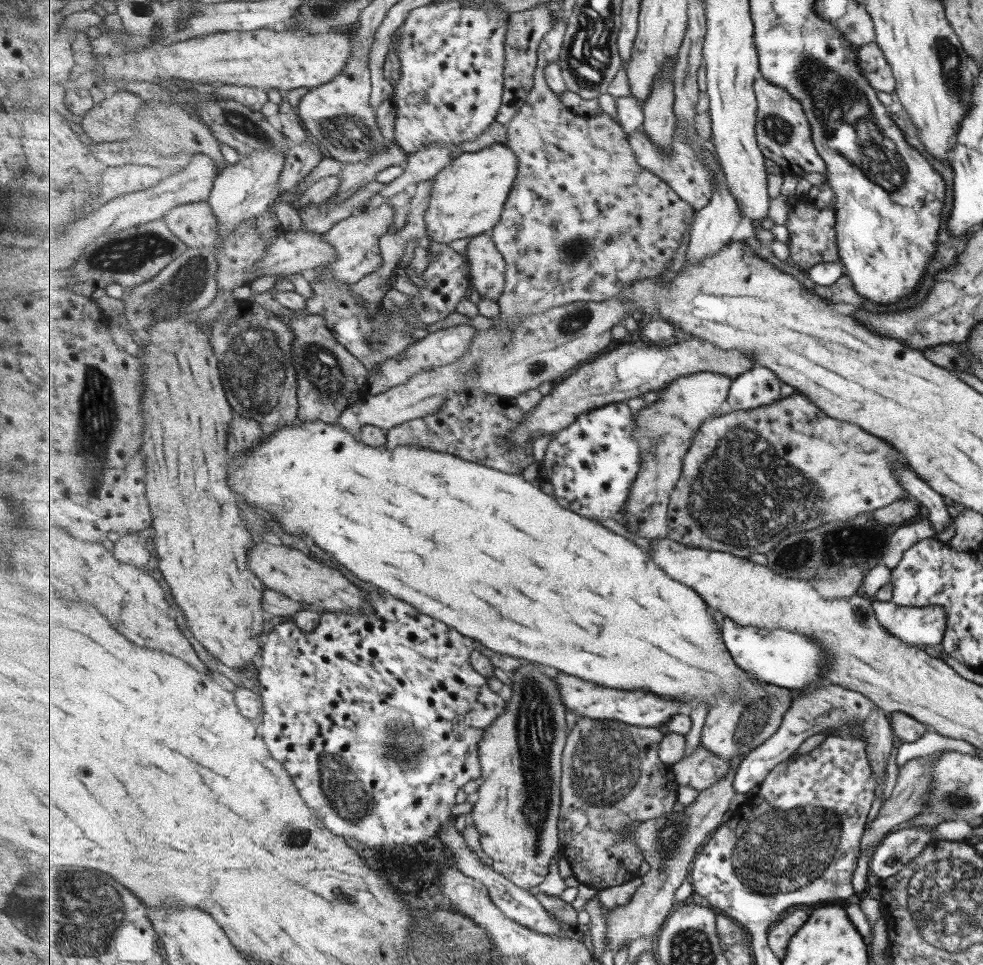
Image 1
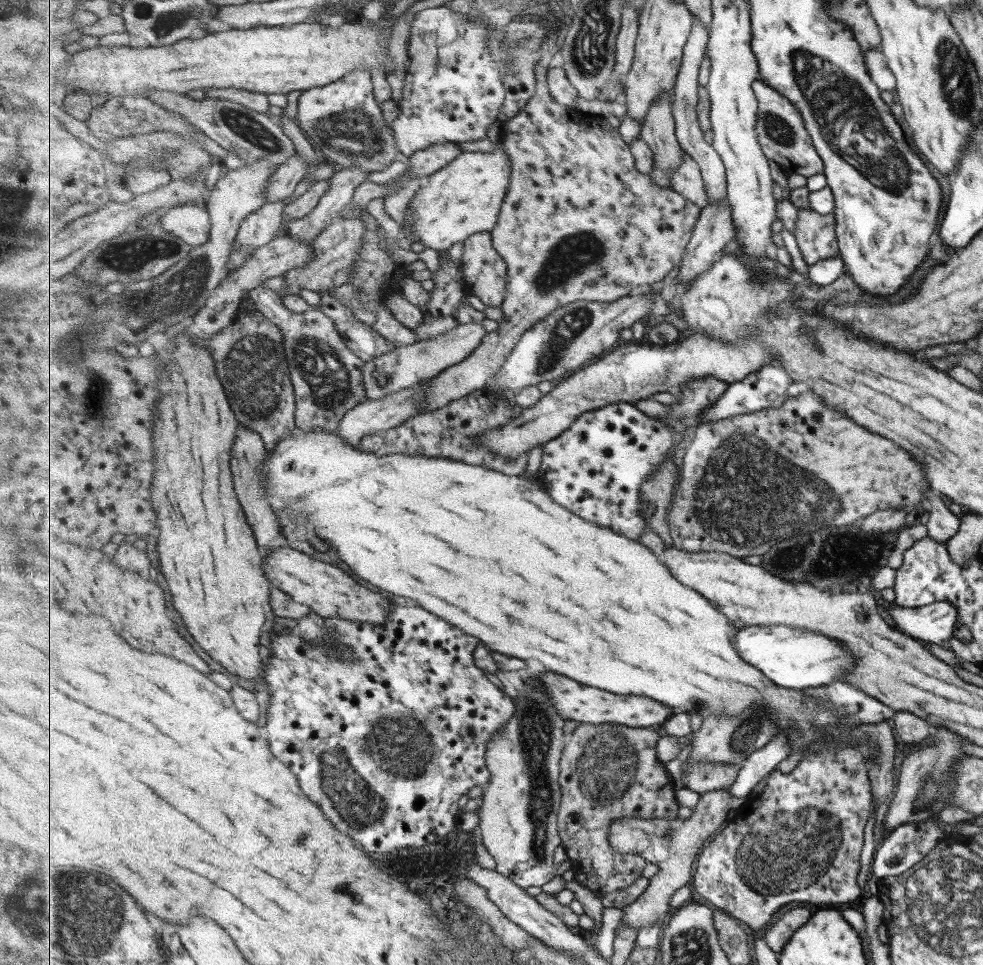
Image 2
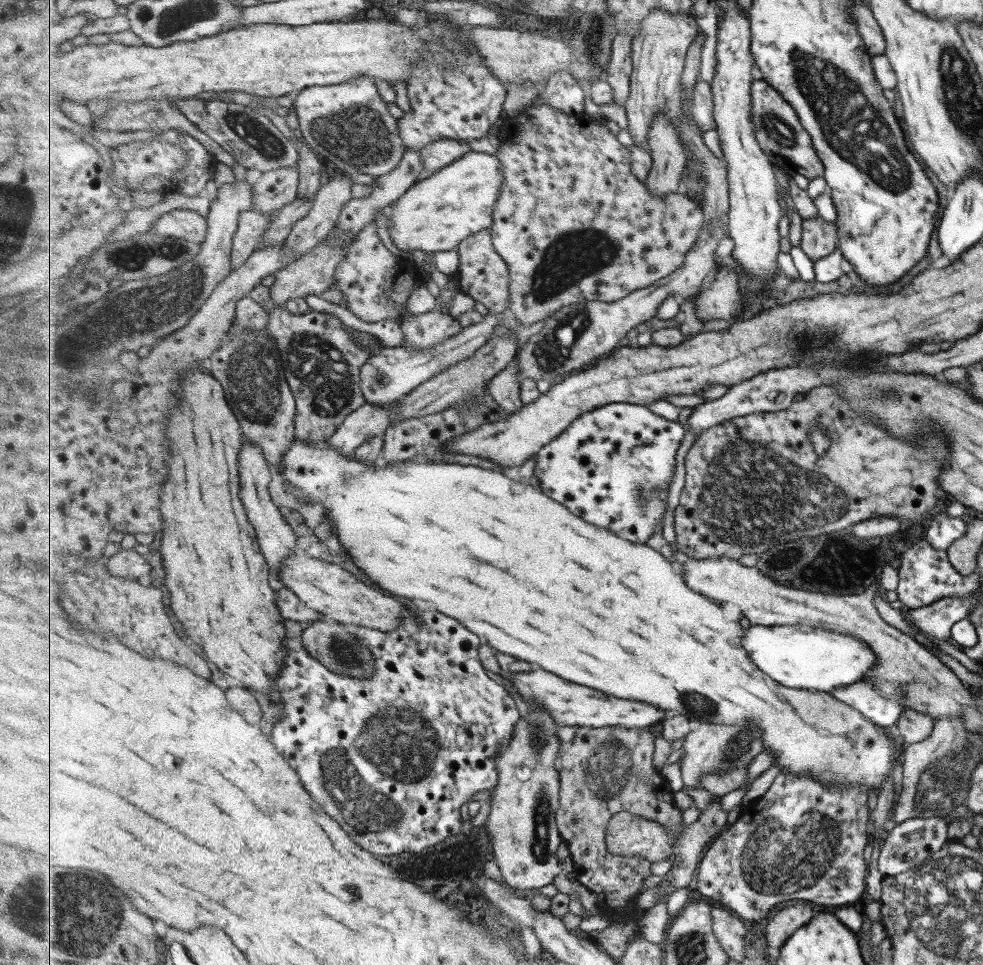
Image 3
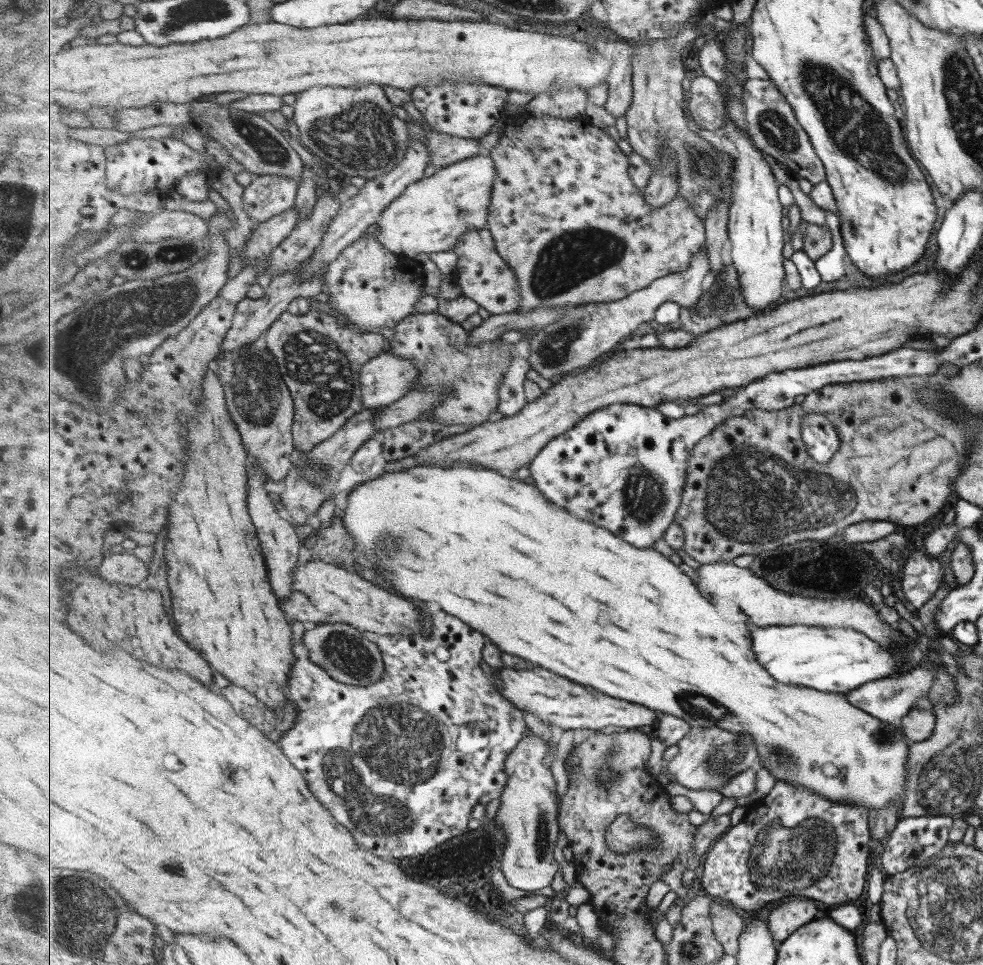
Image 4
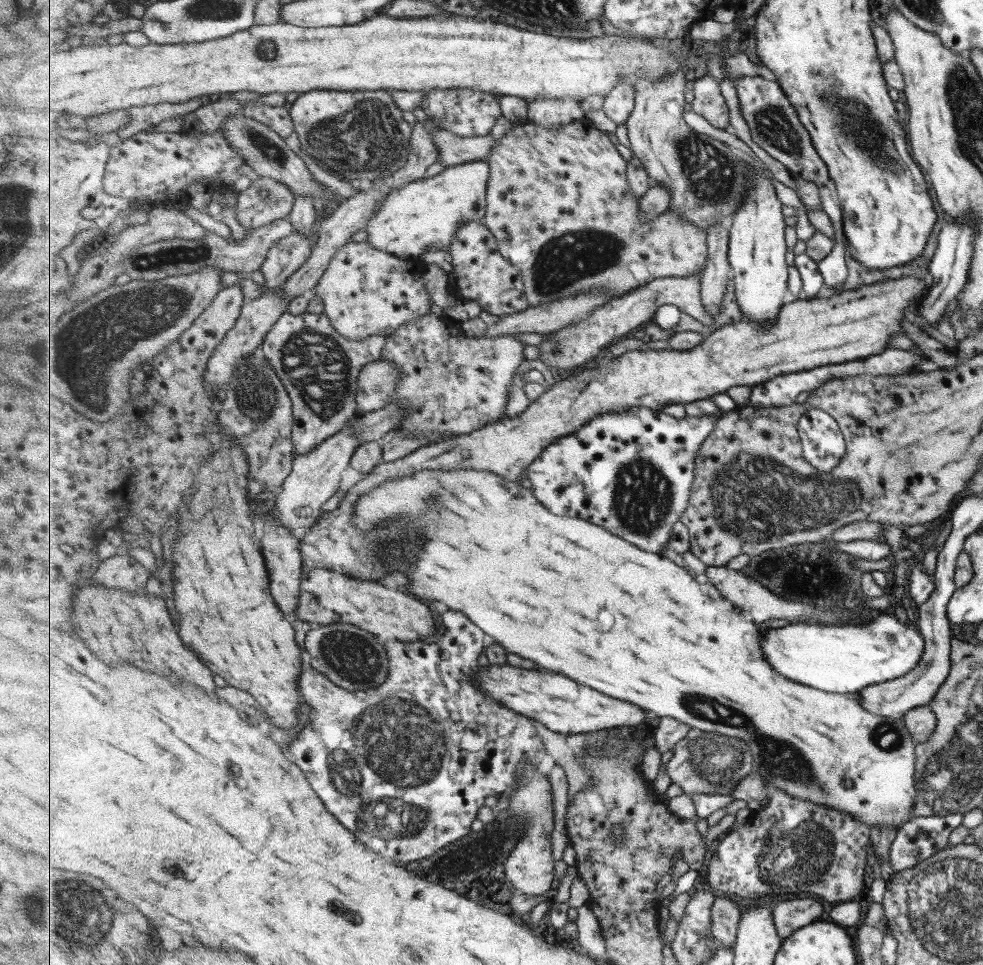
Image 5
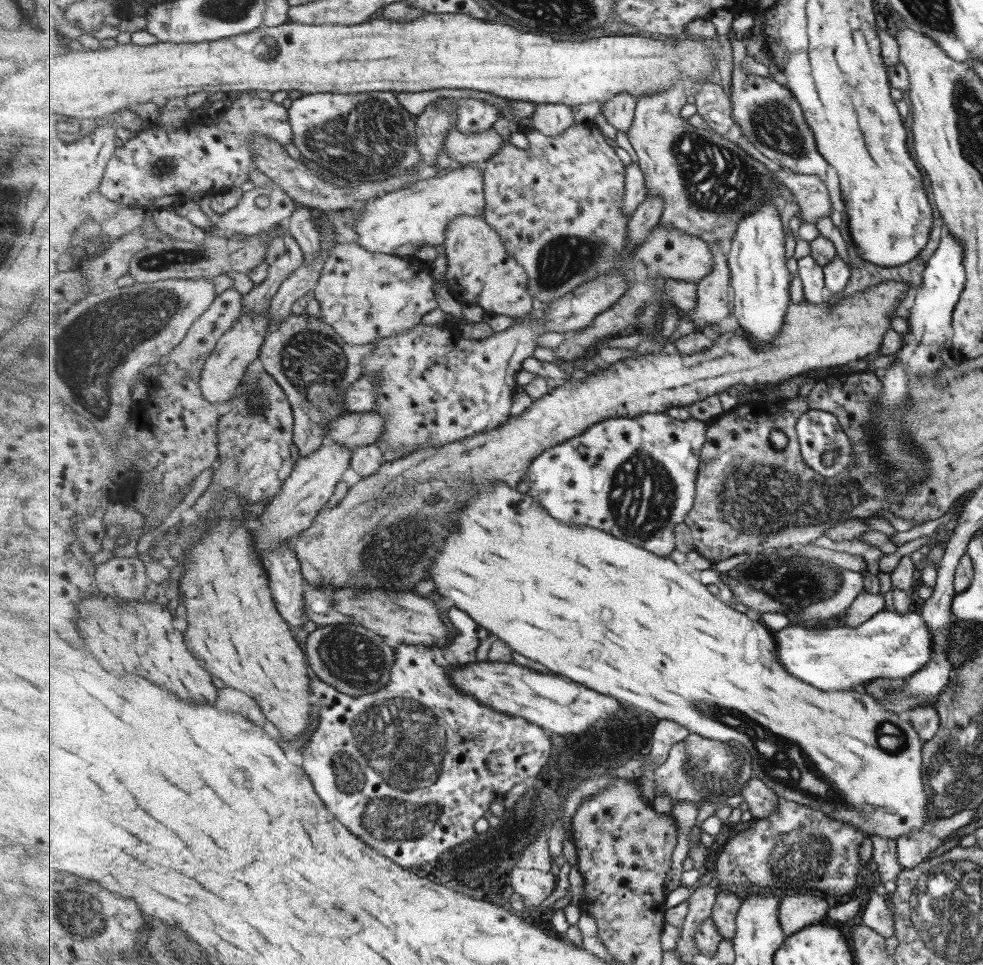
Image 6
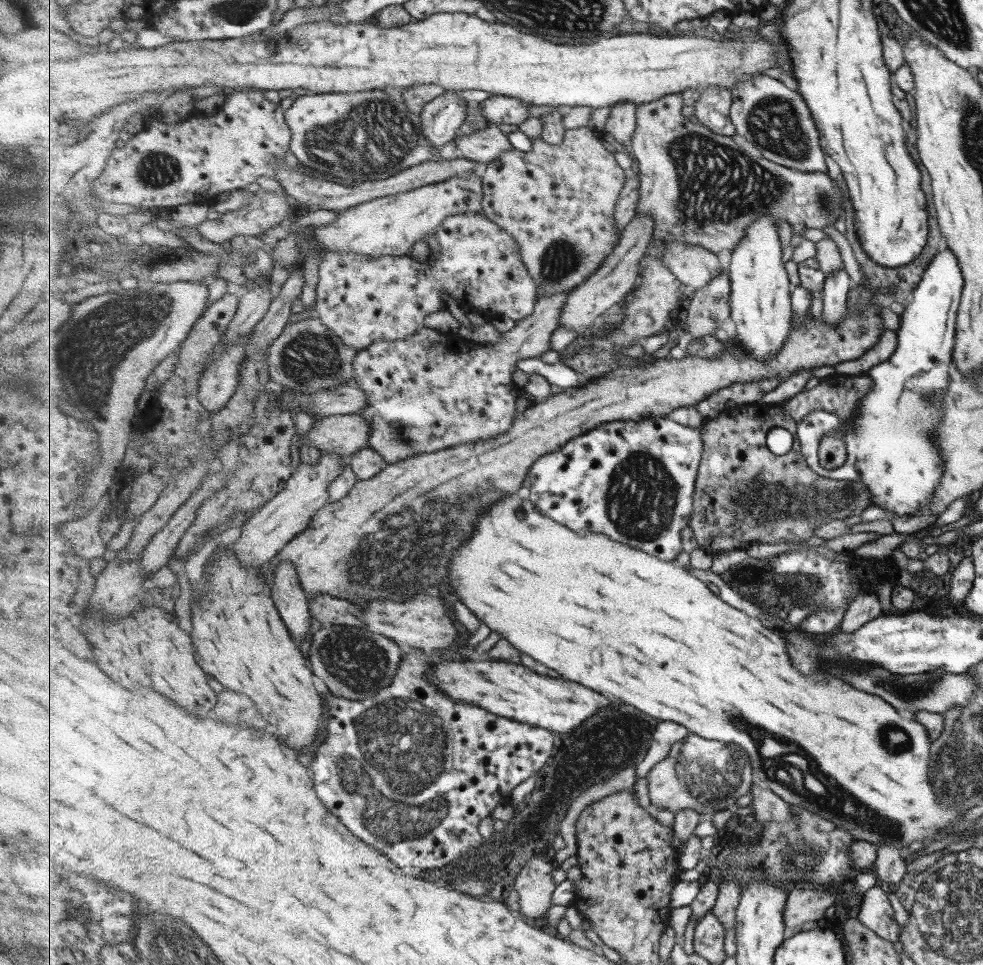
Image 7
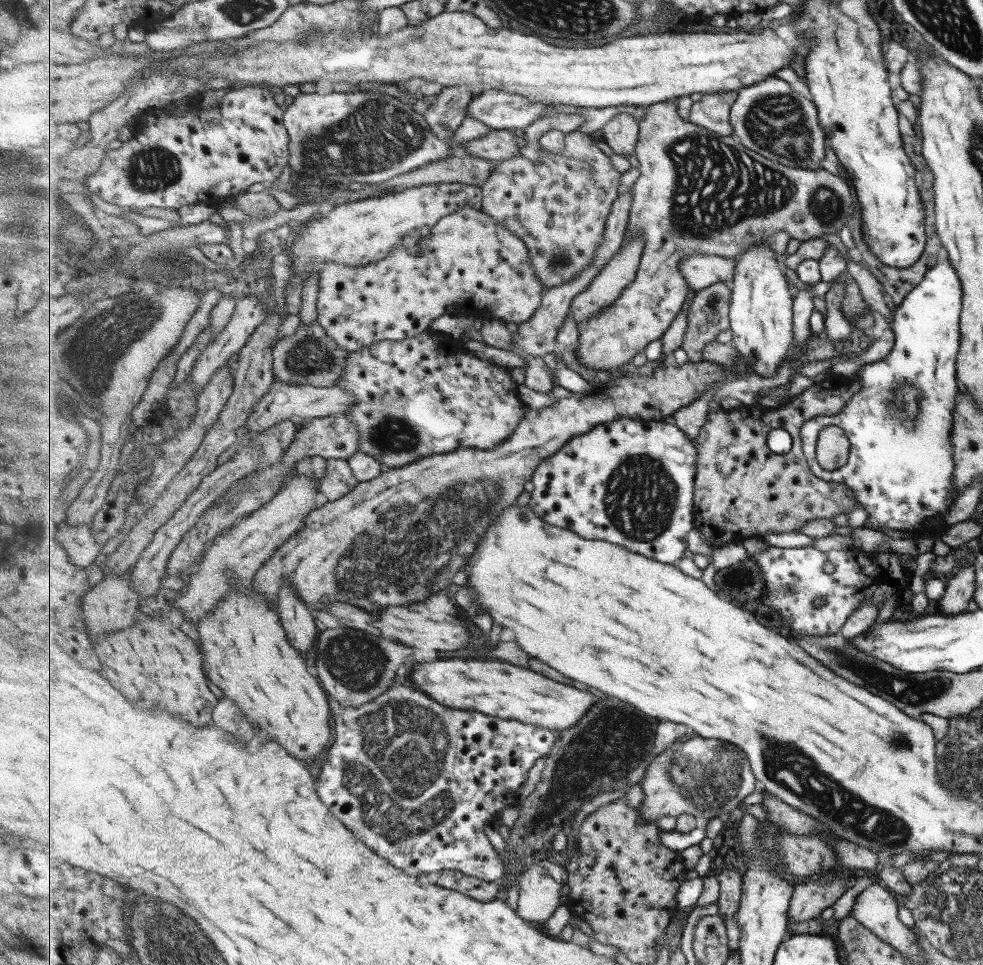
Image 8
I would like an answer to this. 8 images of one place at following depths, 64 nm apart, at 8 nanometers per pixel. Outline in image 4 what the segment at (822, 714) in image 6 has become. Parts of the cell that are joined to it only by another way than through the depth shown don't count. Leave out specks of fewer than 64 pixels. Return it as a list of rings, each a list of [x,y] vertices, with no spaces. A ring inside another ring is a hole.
[[[421,465],[417,466],[417,468],[409,468],[409,470],[403,470],[403,472],[389,472],[389,474],[381,473],[371,480],[367,480],[367,482],[361,482],[360,484],[357,484],[357,486],[354,486],[350,492],[347,492],[347,496],[345,497],[349,498],[349,500],[346,500],[347,508],[344,507],[340,516],[343,517],[343,521],[345,521],[345,524],[347,524],[347,528],[349,528],[349,530],[355,534],[357,542],[359,542],[359,544],[361,544],[361,546],[367,550],[367,556],[369,556],[369,560],[371,560],[373,564],[379,564],[381,568],[385,568],[385,574],[389,574],[389,572],[391,572],[391,574],[395,574],[395,576],[399,578],[399,580],[395,582],[395,586],[397,586],[397,590],[401,590],[403,594],[407,594],[407,596],[413,596],[413,598],[421,598],[421,600],[427,600],[427,602],[429,602],[429,600],[435,600],[435,602],[439,602],[439,604],[443,606],[443,610],[447,610],[449,614],[455,614],[455,616],[463,618],[467,624],[475,626],[479,632],[483,632],[483,634],[491,636],[491,640],[493,640],[493,642],[495,642],[495,644],[497,644],[501,650],[507,650],[509,654],[515,654],[515,656],[521,656],[521,658],[525,658],[525,660],[529,660],[529,662],[535,662],[535,664],[539,664],[539,666],[543,666],[543,668],[547,668],[547,670],[551,670],[551,672],[555,672],[555,674],[567,676],[567,678],[571,678],[571,680],[575,680],[575,682],[579,682],[579,684],[585,684],[585,686],[593,686],[593,688],[599,688],[599,690],[603,690],[605,694],[611,694],[613,698],[623,698],[623,700],[629,700],[629,702],[635,702],[635,704],[647,706],[647,708],[651,708],[651,710],[655,710],[661,715],[673,715],[679,718],[683,718],[683,720],[687,720],[687,722],[692,724],[694,727],[719,727],[723,728],[723,730],[729,730],[729,732],[735,732],[737,734],[745,732],[746,735],[754,736],[754,744],[756,745],[759,754],[758,764],[760,764],[762,768],[768,770],[770,776],[775,781],[783,780],[783,782],[791,782],[791,784],[795,784],[795,786],[805,786],[807,790],[813,790],[815,794],[819,794],[821,798],[827,798],[830,799],[831,802],[839,802],[839,804],[865,806],[867,811],[876,811],[881,810],[881,808],[887,808],[887,806],[893,806],[893,808],[895,808],[895,812],[897,813],[897,819],[902,819],[901,815],[898,815],[898,813],[899,810],[901,810],[903,798],[905,798],[903,788],[905,788],[905,776],[907,776],[907,758],[910,744],[907,741],[905,735],[903,735],[903,731],[901,731],[897,725],[886,726],[883,724],[883,721],[879,721],[879,719],[873,718],[873,716],[867,714],[866,711],[859,710],[859,707],[856,707],[854,704],[852,704],[843,693],[826,693],[819,690],[813,690],[807,686],[792,686],[791,684],[777,681],[766,670],[766,668],[762,666],[762,663],[759,662],[758,654],[754,652],[753,626],[748,622],[737,622],[736,624],[733,624],[733,622],[727,622],[727,620],[723,620],[723,618],[719,616],[719,612],[717,612],[717,606],[711,602],[711,599],[707,600],[707,598],[705,598],[703,592],[699,590],[699,586],[695,585],[693,578],[691,578],[691,576],[687,576],[687,574],[685,574],[685,572],[679,568],[679,565],[671,562],[669,558],[665,558],[661,552],[657,552],[655,549],[647,550],[647,548],[643,549],[637,546],[633,546],[633,544],[627,542],[619,535],[613,534],[613,532],[610,530],[607,530],[606,528],[603,528],[594,522],[589,522],[586,519],[582,519],[573,515],[569,510],[567,510],[567,508],[559,508],[559,506],[555,506],[553,502],[546,500],[546,496],[535,485],[525,484],[524,481],[519,480],[516,477],[509,478],[496,470],[485,469],[481,467],[456,465],[453,466],[453,468],[443,468],[441,466]]]

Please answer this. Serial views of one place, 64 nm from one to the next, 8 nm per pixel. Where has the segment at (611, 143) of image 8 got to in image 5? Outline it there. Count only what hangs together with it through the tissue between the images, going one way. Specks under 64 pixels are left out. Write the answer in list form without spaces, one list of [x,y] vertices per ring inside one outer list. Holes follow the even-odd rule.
[[[621,78],[621,82],[606,96],[602,110],[616,125],[626,126],[635,108],[635,100],[635,88],[625,78]]]

